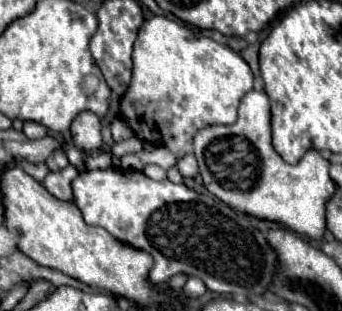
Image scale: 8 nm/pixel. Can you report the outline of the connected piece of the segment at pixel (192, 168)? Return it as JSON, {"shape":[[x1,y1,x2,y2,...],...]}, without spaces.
{"shape":[[193,154,181,156,179,162,177,162,177,168,179,168,179,172,183,176,195,176,197,174,197,160,195,160,195,156]]}

